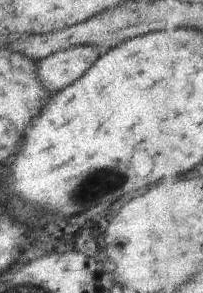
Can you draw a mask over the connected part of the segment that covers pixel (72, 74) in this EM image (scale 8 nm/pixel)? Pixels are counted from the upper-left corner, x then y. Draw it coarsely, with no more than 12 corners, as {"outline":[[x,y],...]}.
{"outline":[[87,45],[38,61],[50,94],[80,79],[99,57]]}

